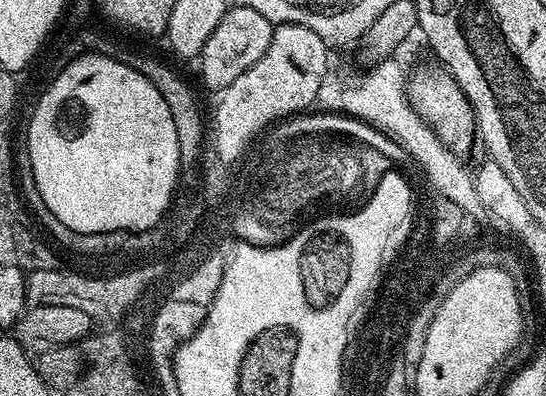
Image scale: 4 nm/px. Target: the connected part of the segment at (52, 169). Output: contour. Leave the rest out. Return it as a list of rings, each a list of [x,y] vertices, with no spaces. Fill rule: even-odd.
[[[83,53],[71,60],[59,75],[49,80],[47,87],[50,88],[39,97],[38,104],[33,105],[32,112],[36,118],[30,126],[32,166],[38,170],[39,188],[46,194],[46,203],[54,207],[55,217],[64,225],[68,225],[68,229],[99,230],[111,225],[126,225],[132,232],[148,231],[157,228],[163,222],[179,186],[181,161],[175,122],[172,121],[167,102],[160,97],[156,85],[148,77],[140,74],[136,68],[122,63],[118,57],[109,59],[108,56],[100,54]]]

